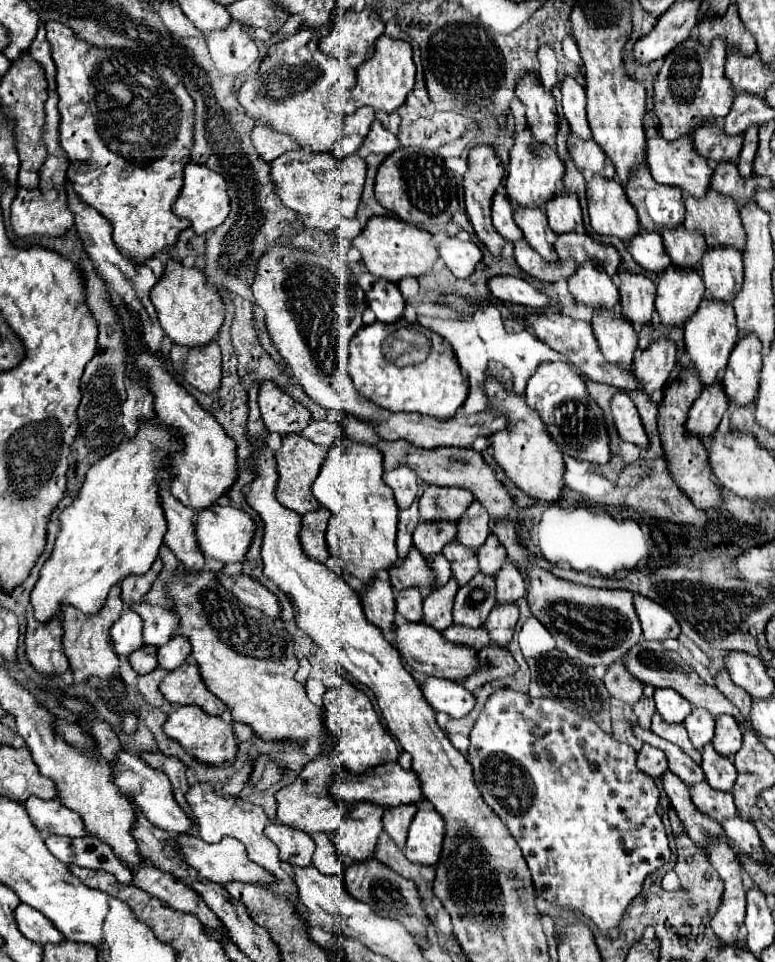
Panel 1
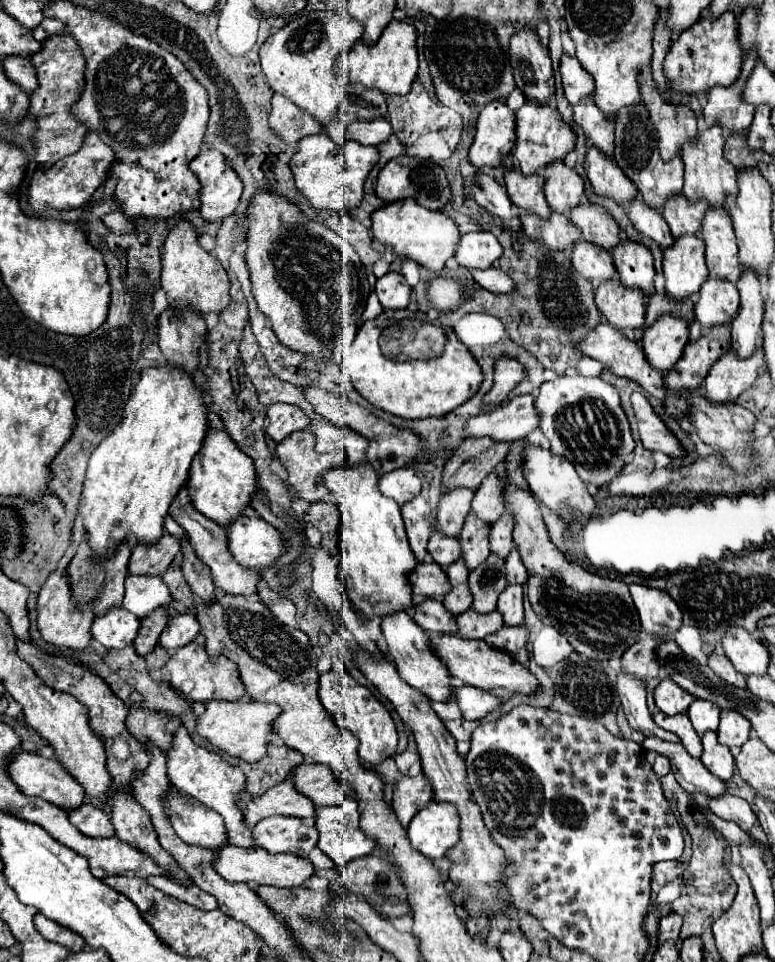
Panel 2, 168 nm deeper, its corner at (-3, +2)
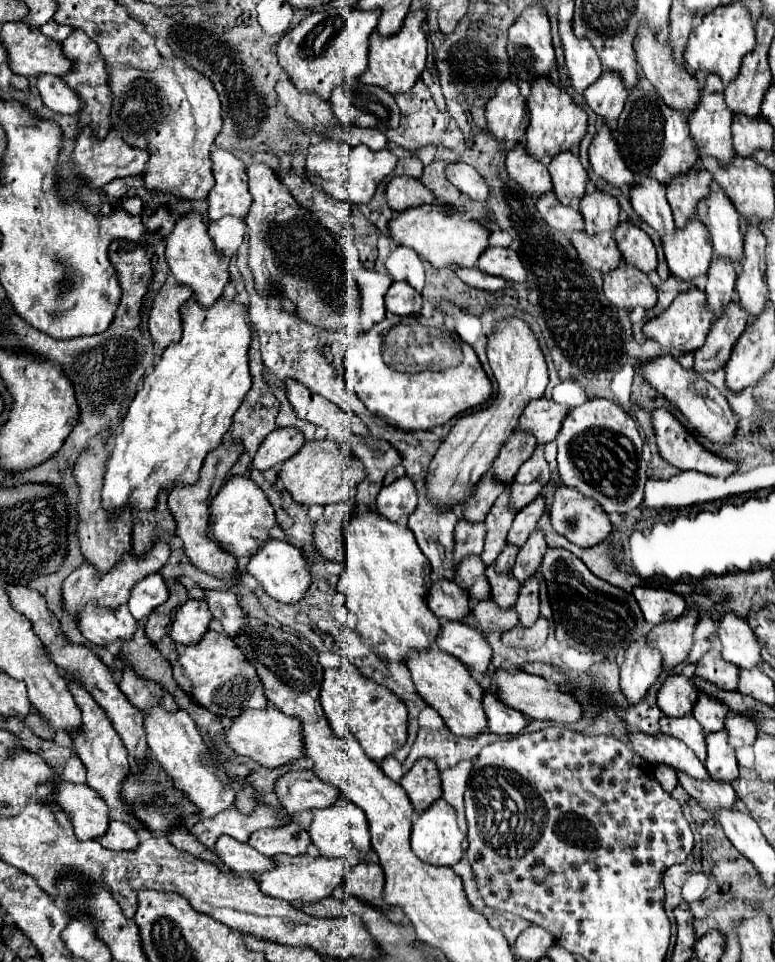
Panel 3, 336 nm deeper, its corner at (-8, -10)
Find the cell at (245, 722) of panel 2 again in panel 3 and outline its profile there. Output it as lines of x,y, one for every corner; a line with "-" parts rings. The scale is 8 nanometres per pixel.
276,708
266,710
244,710
240,716
232,720
232,726
226,728
226,744
240,756
254,760
266,768
278,768
282,764
290,764
302,756
302,734
300,720
294,716
286,716

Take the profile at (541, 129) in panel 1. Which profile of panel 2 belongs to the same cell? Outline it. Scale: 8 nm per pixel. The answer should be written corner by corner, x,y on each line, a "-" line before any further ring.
519,28
509,42
509,62
513,66
517,88
531,100
547,104
555,92
549,50
539,42
531,28

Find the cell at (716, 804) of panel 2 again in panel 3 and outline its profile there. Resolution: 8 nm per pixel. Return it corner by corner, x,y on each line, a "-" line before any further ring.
678,774
680,784
684,786
684,790
708,812
716,814
718,810
724,808
734,808
736,806
736,792
730,784
726,782
716,782
712,778
708,780
694,780
688,778
686,774

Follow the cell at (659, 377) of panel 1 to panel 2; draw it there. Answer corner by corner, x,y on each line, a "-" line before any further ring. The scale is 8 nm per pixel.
661,314
653,326
645,328
645,334
643,334
643,348
645,348
647,360
651,366
663,370
663,374
667,374
667,370
671,370
671,366
681,358
687,342
689,342
689,322
673,314

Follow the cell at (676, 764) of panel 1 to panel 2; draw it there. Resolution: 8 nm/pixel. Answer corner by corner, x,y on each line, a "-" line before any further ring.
625,672
619,674
617,678
617,692
619,692
619,698
621,698
621,704
623,704
623,710
627,714
627,720
629,724
635,728
635,730
641,730
645,736
657,736
661,740
669,740
669,742
679,742
679,738
671,732
665,732
663,728
659,728
649,710
647,710
647,704
645,704
645,682
635,678
635,676
629,676

